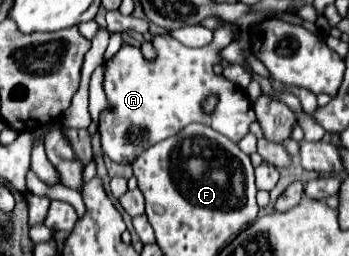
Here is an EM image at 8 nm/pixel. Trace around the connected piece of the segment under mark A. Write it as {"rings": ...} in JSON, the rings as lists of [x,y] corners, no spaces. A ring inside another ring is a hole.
{"rings":[[[224,23],[214,31],[212,43],[200,49],[186,47],[172,35],[158,35],[154,37],[154,61],[148,61],[140,47],[124,43],[120,51],[104,63],[102,87],[110,107],[100,113],[98,121],[102,151],[116,163],[132,163],[140,151],[176,135],[190,123],[210,125],[238,143],[250,131],[250,123],[256,121],[252,103],[240,87],[212,71],[214,63],[222,61],[220,51],[234,41],[236,33],[236,23]],[[212,95],[218,97],[218,105],[212,113],[206,113],[202,103]]]}

